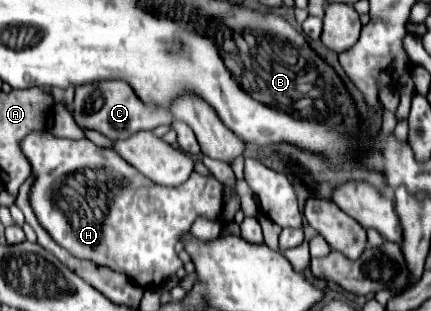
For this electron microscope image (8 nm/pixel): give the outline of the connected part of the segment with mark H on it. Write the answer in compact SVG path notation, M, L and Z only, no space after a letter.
M32 131L22 139L20 145L32 165L34 175L28 199L38 223L46 229L46 233L72 257L88 259L96 265L106 265L112 271L126 275L142 289L152 291L162 287L170 275L176 275L176 271L184 267L174 247L180 237L190 231L198 217L210 221L222 217L224 191L222 183L214 175L200 175L194 171L184 185L162 187L148 181L142 173L136 173L136 169L128 165L118 153L100 149L90 139L58 139L48 131Z

